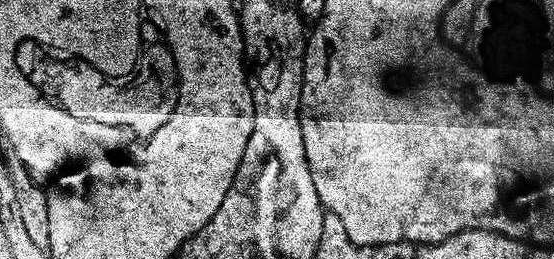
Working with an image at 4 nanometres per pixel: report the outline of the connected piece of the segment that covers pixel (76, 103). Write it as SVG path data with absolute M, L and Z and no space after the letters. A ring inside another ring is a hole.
M28 42L22 48L22 67L31 84L40 91L54 98L68 112L76 112L76 116L89 116L90 120L108 120L108 124L128 124L136 128L136 132L152 132L164 116L168 116L168 92L88 92L88 75L90 69L84 60L51 60L51 47L39 42Z

